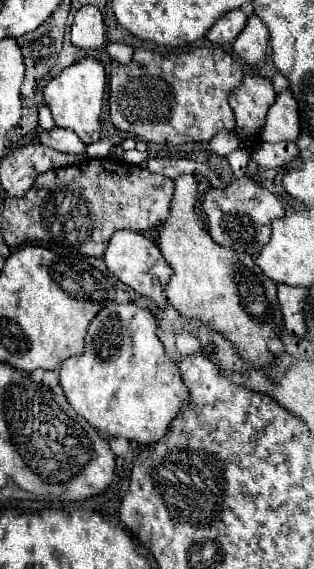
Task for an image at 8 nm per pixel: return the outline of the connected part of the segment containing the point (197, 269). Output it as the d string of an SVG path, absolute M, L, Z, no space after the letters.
M179 174L175 178L167 220L159 228L159 250L173 270L167 284L167 298L185 318L209 322L213 330L223 332L251 364L269 364L273 354L267 350L267 340L279 336L283 324L277 302L277 284L271 278L265 278L265 272L257 268L251 256L241 256L233 248L219 246L209 238L197 202L195 176Z

